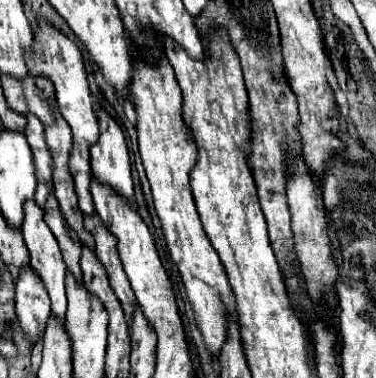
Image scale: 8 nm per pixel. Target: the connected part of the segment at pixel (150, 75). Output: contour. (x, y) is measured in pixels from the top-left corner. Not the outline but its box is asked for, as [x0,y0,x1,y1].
[131,59,237,359]

